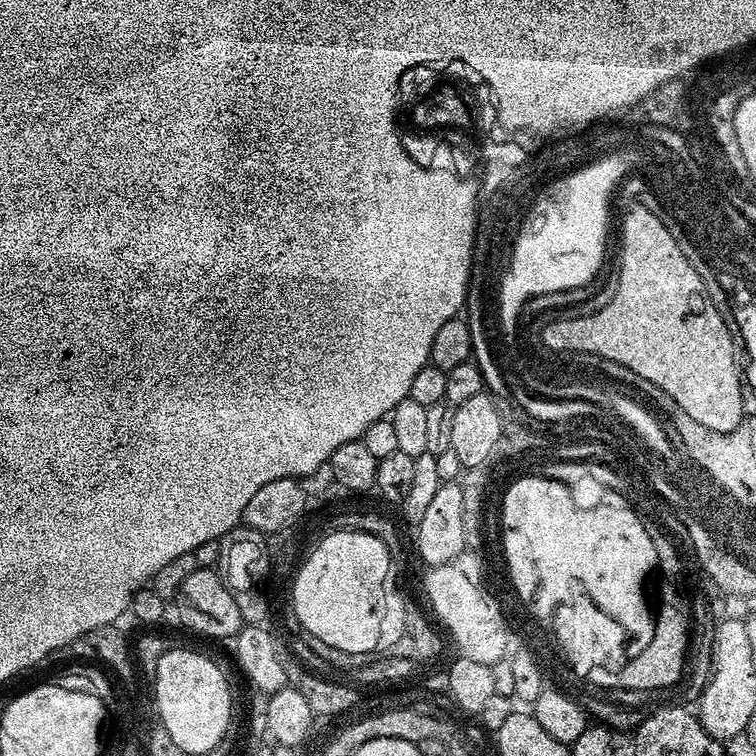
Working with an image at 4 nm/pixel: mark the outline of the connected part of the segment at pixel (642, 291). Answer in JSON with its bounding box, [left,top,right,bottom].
[540,203,746,432]

